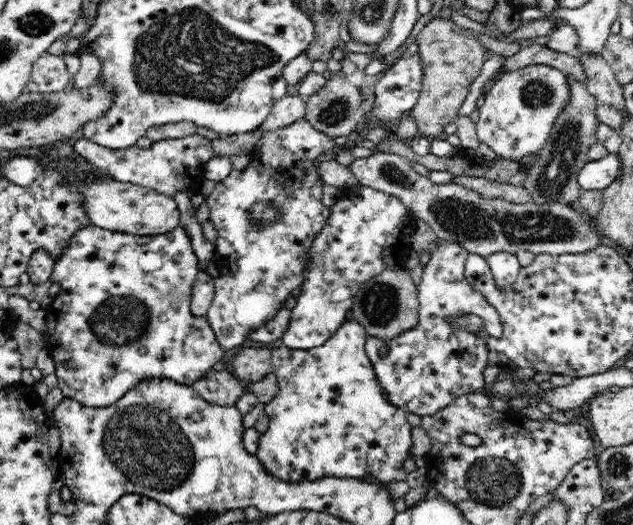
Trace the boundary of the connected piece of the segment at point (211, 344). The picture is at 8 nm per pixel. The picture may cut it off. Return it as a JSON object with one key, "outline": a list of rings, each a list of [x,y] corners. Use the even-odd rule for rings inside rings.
{"outline":[[[95,225],[85,226],[73,233],[67,243],[67,249],[55,260],[51,272],[52,283],[59,283],[61,290],[52,298],[51,303],[43,308],[46,313],[47,350],[55,362],[57,386],[63,392],[64,397],[70,397],[81,405],[89,407],[105,407],[119,401],[124,393],[131,391],[137,383],[145,379],[170,379],[181,385],[190,386],[194,381],[201,379],[217,361],[222,361],[225,351],[221,349],[208,319],[206,316],[195,317],[191,313],[192,285],[199,272],[197,267],[199,262],[200,260],[193,252],[190,237],[180,225],[169,233],[152,236],[129,235],[119,231],[101,229]]]}

